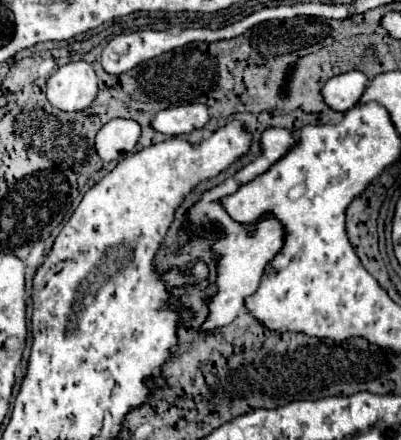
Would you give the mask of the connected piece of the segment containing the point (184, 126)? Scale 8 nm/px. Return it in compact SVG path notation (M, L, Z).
M186 104L158 112L158 116L152 120L152 128L168 136L182 136L190 134L196 128L204 128L208 122L210 122L208 106Z

